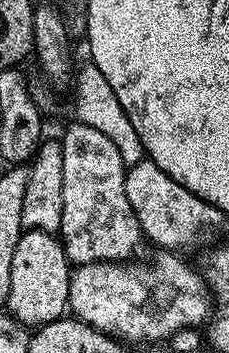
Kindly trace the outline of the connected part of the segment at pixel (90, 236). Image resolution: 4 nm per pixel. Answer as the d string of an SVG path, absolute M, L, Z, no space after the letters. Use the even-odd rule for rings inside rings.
M72 121L64 131L60 148L62 149L62 221L58 238L64 245L69 264L131 260L136 246L142 242L142 234L138 217L130 205L130 197L126 195L126 166L122 154L118 151L118 145L114 145L109 137L97 129L92 129L90 125Z

